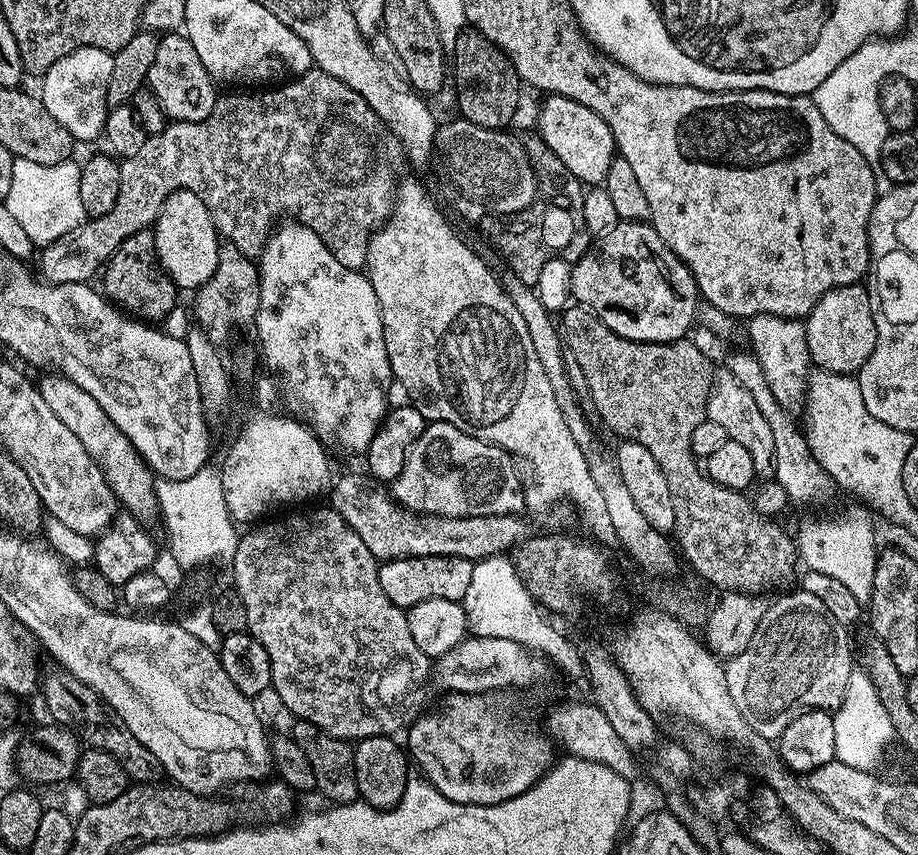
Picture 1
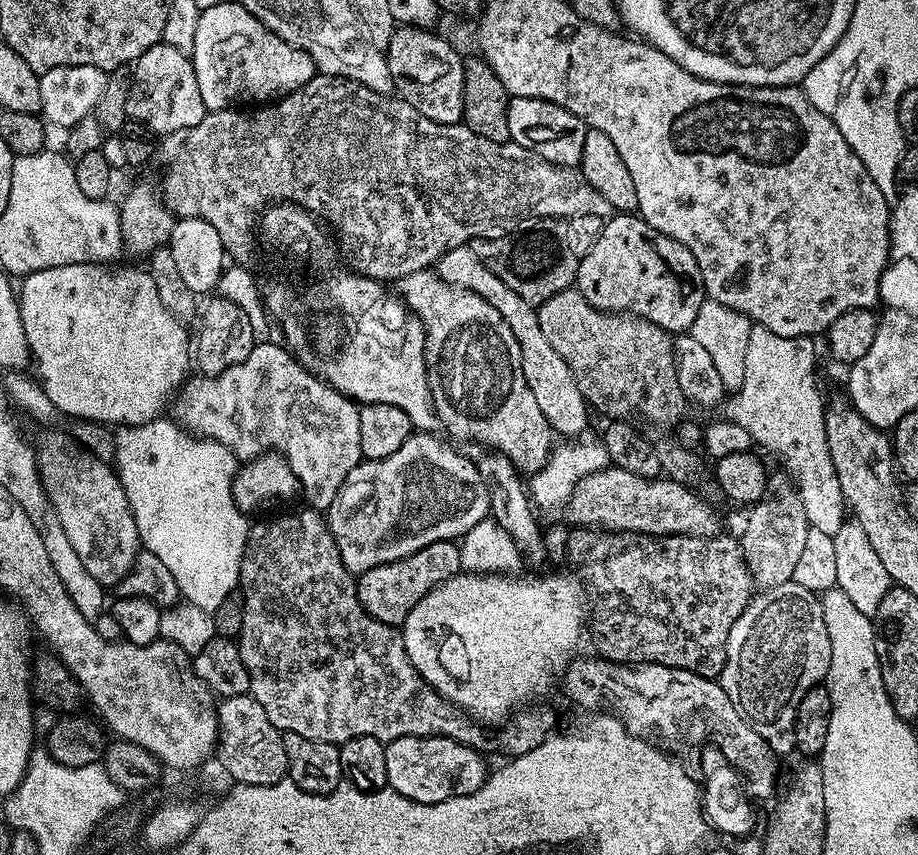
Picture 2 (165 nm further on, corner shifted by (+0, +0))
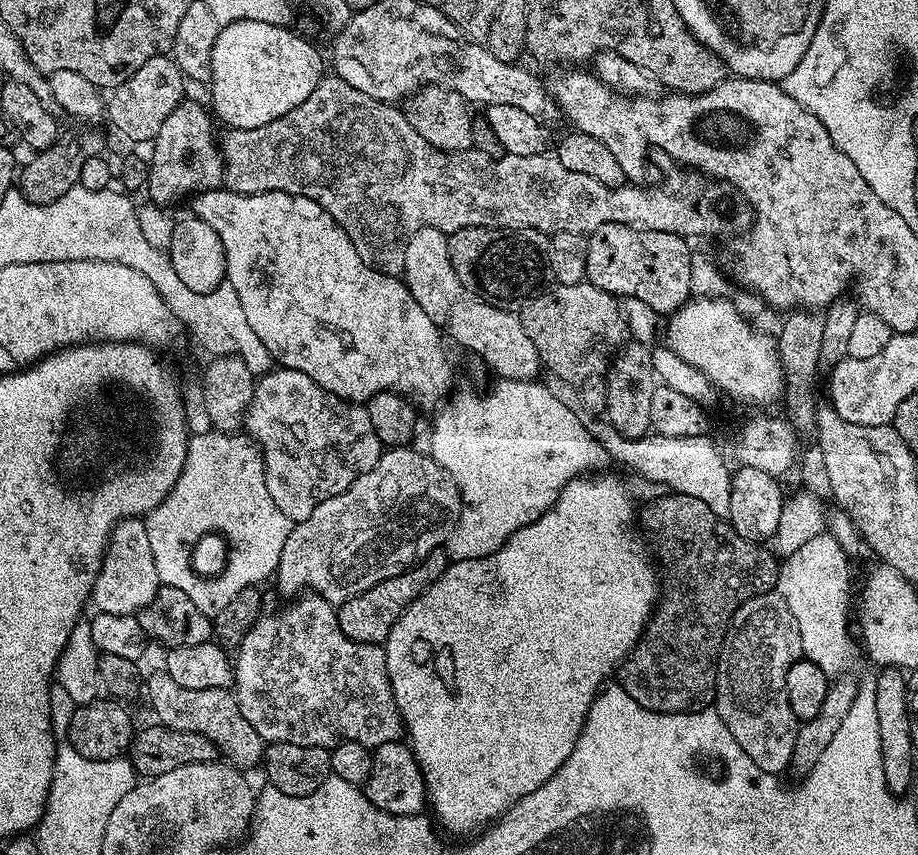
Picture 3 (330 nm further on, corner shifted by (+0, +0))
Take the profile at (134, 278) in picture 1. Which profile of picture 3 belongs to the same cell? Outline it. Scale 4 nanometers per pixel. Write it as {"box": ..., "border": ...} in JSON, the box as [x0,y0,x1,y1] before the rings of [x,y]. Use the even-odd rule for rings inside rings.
{"box":[148,98,224,206],"border":[[[185,98],[162,122],[155,140],[151,141],[152,165],[148,168],[148,196],[153,204],[173,206],[180,199],[191,198],[224,182],[224,156],[220,153],[218,132],[212,129],[209,109],[196,100]]]}

